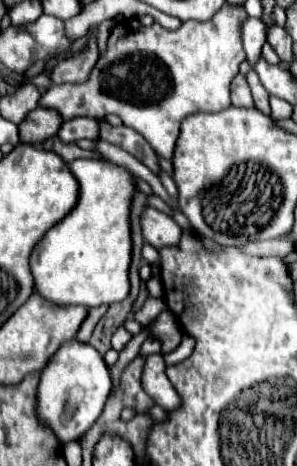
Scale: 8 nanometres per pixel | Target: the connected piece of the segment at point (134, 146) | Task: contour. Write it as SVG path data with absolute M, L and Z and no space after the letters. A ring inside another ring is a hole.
M102 121L100 139L122 147L122 149L128 151L130 155L134 155L140 163L144 163L154 175L160 175L158 155L156 155L154 149L142 139L142 135L138 135L134 129L128 129L128 127L124 127L124 125L122 125L122 127L112 127L112 125L108 125L106 121Z

